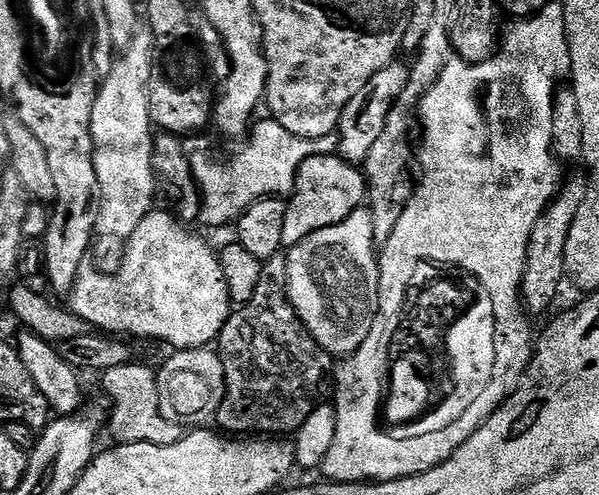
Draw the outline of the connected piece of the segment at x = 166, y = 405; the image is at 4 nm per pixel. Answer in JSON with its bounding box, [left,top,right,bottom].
[156,348,224,428]

